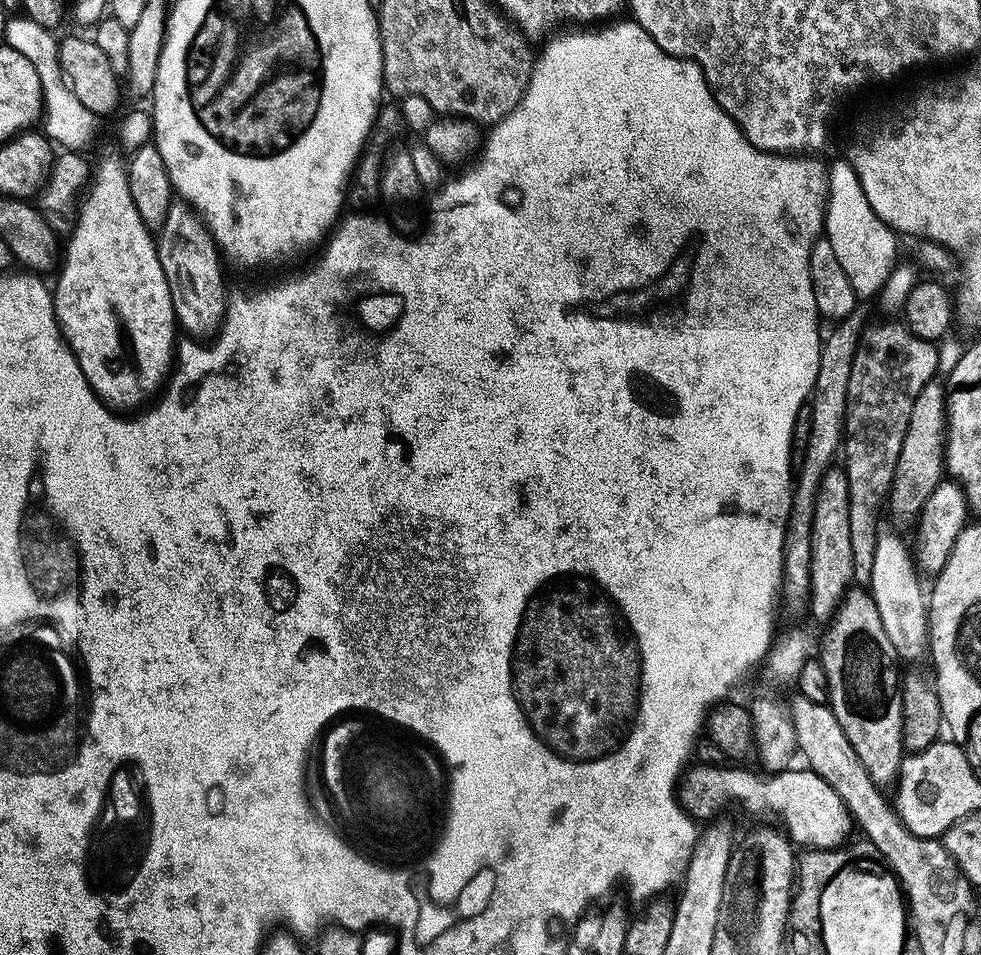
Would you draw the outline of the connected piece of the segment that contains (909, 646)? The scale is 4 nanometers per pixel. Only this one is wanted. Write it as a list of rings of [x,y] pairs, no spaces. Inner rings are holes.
[[[881,525],[878,529],[874,572],[869,589],[899,659],[905,663],[916,662],[923,657],[925,659],[930,648],[930,608],[926,606],[926,598],[918,580],[920,576],[909,545],[907,548],[893,527],[886,526]]]

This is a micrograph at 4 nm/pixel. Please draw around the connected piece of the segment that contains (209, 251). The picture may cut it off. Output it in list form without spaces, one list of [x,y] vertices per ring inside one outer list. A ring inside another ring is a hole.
[[[173,203],[159,233],[156,249],[170,286],[179,327],[183,331],[185,328],[187,335],[197,342],[208,342],[219,337],[224,321],[228,319],[230,295],[224,285],[222,253],[209,235],[200,213],[186,203]]]

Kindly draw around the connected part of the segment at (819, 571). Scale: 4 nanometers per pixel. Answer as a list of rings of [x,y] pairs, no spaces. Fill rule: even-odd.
[[[832,468],[819,489],[811,533],[811,597],[808,608],[810,606],[816,616],[831,617],[853,583],[850,508],[848,475],[843,469]]]

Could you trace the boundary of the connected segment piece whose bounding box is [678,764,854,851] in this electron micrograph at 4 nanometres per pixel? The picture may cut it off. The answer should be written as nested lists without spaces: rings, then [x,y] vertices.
[[[708,764],[696,766],[685,775],[678,790],[680,804],[697,821],[710,819],[728,802],[738,802],[754,816],[774,814],[782,816],[789,839],[800,848],[837,851],[849,838],[854,819],[836,790],[809,768],[791,768],[785,772],[758,778],[740,766],[716,768]]]

